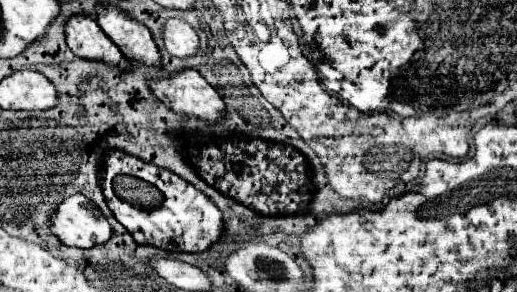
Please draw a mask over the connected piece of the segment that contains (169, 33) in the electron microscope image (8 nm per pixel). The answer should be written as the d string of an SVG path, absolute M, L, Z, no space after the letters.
M183 20L165 22L165 48L171 56L177 58L193 58L199 52L199 36L197 32Z

